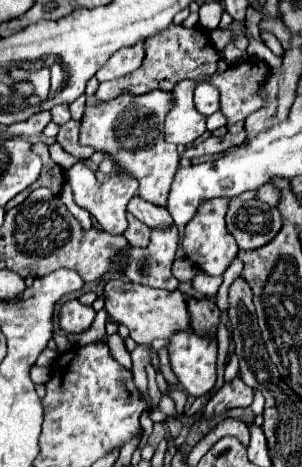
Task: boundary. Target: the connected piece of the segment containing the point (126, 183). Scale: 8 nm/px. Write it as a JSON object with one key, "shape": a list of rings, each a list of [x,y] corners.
{"shape":[[[76,163],[72,165],[68,171],[66,171],[66,177],[68,177],[68,183],[72,185],[72,191],[74,191],[74,199],[80,207],[88,209],[96,219],[98,223],[102,225],[102,229],[110,235],[122,235],[126,231],[126,205],[130,201],[130,197],[136,195],[136,189],[138,189],[138,181],[132,179],[132,177],[110,177],[110,181],[106,181],[104,185],[98,185],[96,177],[94,177],[94,171],[90,171],[84,163]]]}

